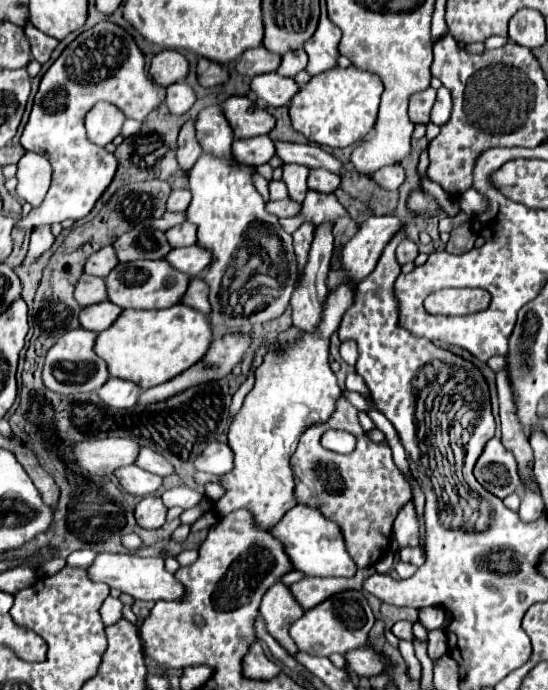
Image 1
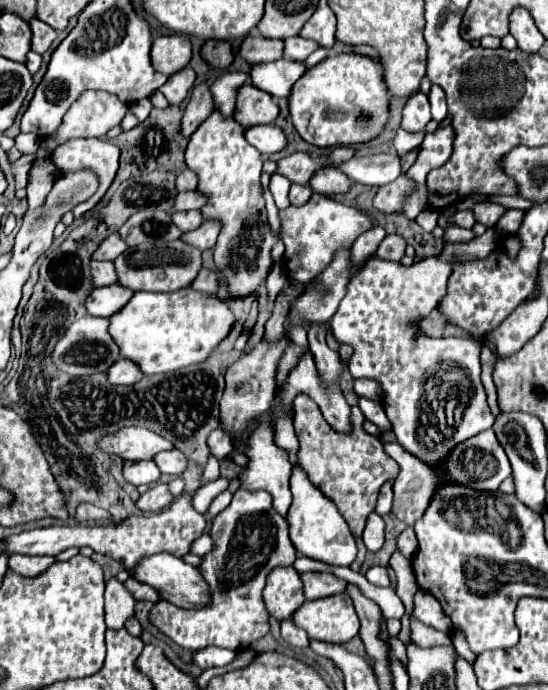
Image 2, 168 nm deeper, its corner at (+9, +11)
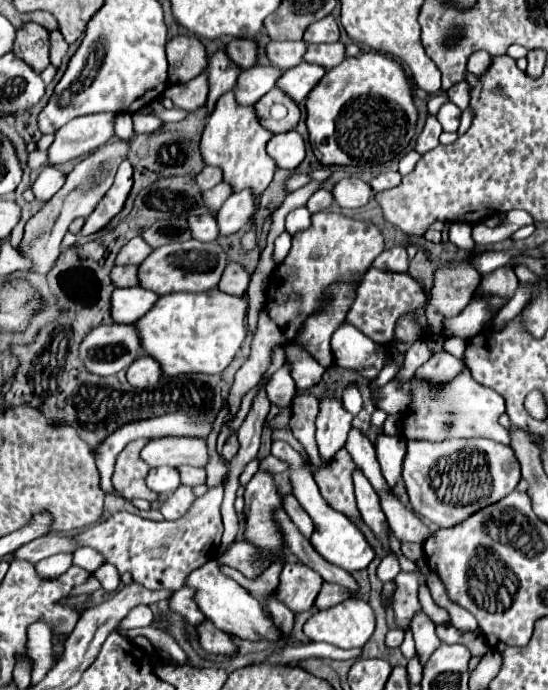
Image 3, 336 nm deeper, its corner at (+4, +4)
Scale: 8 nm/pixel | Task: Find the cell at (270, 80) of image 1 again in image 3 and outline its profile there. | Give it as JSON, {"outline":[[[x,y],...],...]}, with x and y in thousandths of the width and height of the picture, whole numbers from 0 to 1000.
{"outline":[[[549,91],[527,103],[520,103],[513,109],[513,114],[505,117],[505,126],[513,132],[520,132],[535,146],[553,149],[560,143],[560,138],[568,135],[568,129],[586,117],[586,112],[593,109],[593,100],[571,91]]]}

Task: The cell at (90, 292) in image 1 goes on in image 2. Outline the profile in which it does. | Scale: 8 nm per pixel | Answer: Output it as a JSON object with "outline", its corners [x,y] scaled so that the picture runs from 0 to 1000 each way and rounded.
{"outline":[[[164,380],[168,388],[168,414],[201,414],[212,409],[212,394],[204,380]]]}

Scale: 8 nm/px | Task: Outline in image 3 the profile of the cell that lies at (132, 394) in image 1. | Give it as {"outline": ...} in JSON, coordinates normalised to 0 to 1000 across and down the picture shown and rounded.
{"outline":[[[257,514],[243,523],[243,529],[232,535],[232,552],[243,561],[265,564],[272,558],[283,558],[294,546],[294,529],[283,520],[272,520],[272,514]]]}

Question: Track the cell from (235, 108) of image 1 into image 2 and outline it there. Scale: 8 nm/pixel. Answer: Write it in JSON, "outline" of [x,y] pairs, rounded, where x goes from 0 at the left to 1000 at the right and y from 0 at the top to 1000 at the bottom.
{"outline":[[[456,119],[438,125],[431,139],[431,162],[427,174],[445,186],[471,183],[471,180],[496,180],[507,168],[504,145],[489,136],[460,125]]]}

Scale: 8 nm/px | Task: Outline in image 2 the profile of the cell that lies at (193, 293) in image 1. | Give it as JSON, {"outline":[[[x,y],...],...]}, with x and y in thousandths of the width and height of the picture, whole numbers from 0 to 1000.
{"outline":[[[369,388],[369,391],[361,394],[361,400],[358,400],[358,409],[350,409],[347,417],[358,417],[361,423],[391,426],[391,423],[398,420],[398,400],[394,400],[394,394]]]}

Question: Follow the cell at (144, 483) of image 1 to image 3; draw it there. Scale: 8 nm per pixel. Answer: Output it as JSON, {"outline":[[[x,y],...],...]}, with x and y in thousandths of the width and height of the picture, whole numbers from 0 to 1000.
{"outline":[[[286,677],[268,688],[268,706],[286,714],[316,714],[330,703],[330,691],[319,677]]]}

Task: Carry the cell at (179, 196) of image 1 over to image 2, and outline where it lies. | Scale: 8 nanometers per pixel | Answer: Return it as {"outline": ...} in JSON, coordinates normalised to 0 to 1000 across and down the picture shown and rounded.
{"outline":[[[336,246],[325,252],[321,258],[321,272],[325,278],[339,278],[339,275],[354,275],[358,272],[358,255],[350,246]]]}

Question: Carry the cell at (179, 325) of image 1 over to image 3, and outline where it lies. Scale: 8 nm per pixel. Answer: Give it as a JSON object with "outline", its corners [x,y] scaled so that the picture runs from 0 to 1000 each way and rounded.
{"outline":[[[400,419],[370,425],[297,428],[279,451],[250,465],[257,503],[294,526],[301,543],[334,541],[403,541],[440,506],[447,491],[451,430],[418,428]]]}

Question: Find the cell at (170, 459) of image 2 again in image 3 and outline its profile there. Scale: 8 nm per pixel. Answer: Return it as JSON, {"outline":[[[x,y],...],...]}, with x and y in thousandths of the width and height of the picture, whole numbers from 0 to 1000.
{"outline":[[[327,677],[327,683],[330,683],[330,700],[345,706],[367,703],[378,694],[374,680],[363,680],[363,677]]]}

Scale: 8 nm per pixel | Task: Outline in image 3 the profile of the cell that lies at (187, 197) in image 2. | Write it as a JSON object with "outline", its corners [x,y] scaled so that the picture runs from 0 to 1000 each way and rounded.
{"outline":[[[403,262],[396,271],[374,277],[374,280],[370,280],[370,288],[374,288],[374,294],[381,297],[385,306],[400,306],[403,297],[407,297],[407,291],[411,291],[422,280],[425,280],[425,271],[418,271],[418,265]]]}

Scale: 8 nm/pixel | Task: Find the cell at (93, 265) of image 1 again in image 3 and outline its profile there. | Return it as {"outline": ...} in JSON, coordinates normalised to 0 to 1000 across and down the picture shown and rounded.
{"outline":[[[243,343],[214,370],[214,384],[257,384],[272,370],[276,370],[276,358],[257,346],[257,343]]]}

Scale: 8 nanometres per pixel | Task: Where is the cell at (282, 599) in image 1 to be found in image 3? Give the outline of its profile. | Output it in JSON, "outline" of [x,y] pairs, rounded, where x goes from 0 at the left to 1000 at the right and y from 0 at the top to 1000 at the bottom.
{"outline":[[[520,816],[505,851],[505,868],[513,868],[535,888],[549,888],[568,883],[586,848],[586,833],[568,822],[557,822],[553,816]]]}

